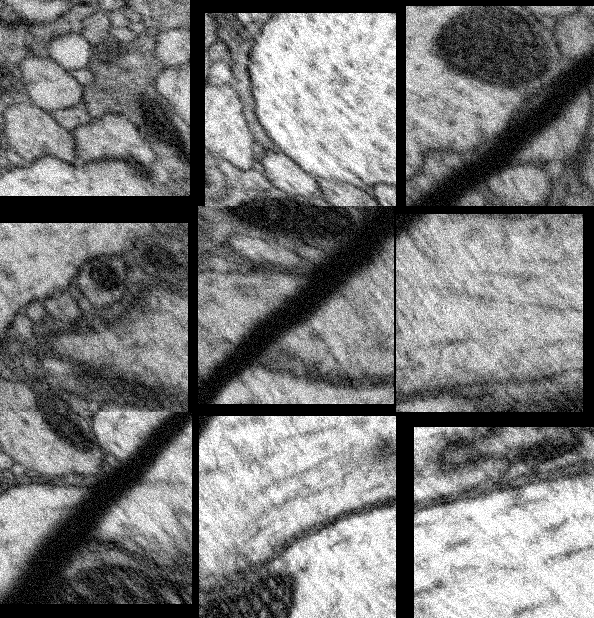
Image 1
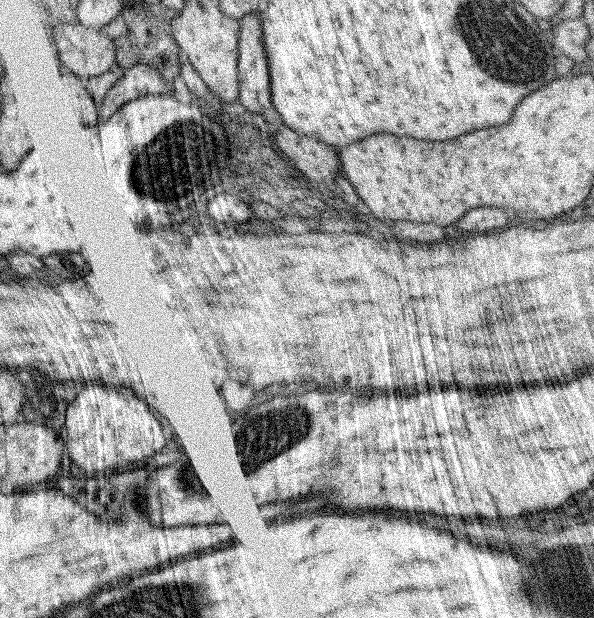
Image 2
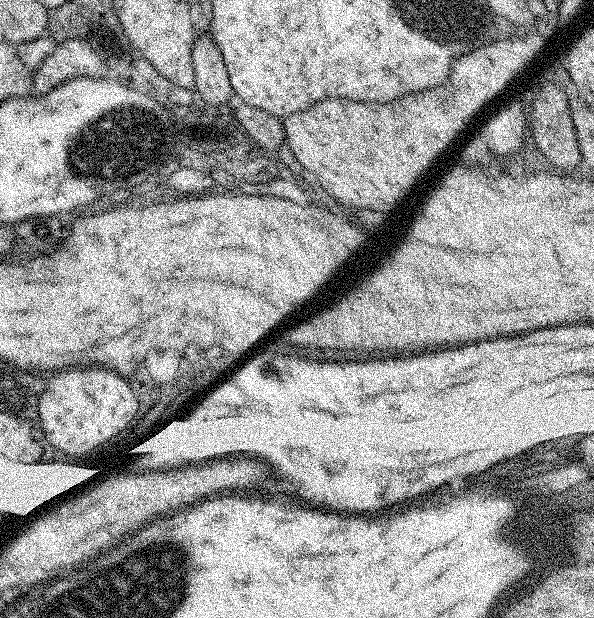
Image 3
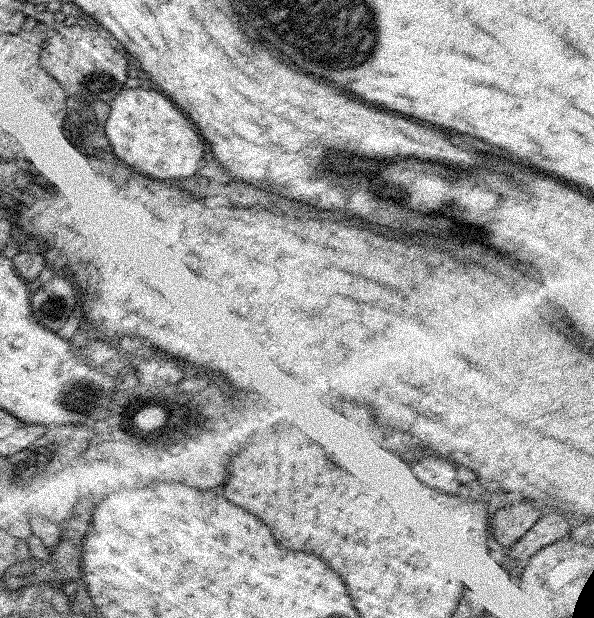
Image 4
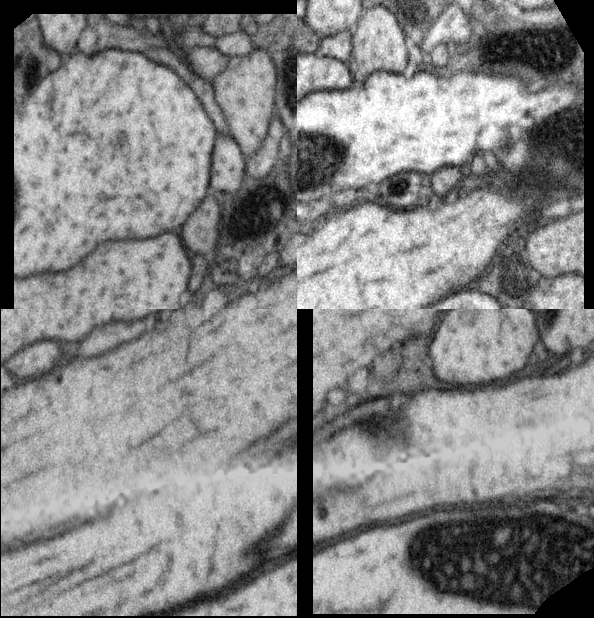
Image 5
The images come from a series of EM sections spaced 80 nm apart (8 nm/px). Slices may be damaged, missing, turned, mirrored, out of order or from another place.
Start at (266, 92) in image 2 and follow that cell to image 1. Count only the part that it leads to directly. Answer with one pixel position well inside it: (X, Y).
(283, 170)

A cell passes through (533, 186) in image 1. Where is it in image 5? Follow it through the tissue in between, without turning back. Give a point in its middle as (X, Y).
(38, 359)

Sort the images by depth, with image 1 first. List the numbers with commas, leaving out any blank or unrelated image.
1, 4, 5, 3, 2

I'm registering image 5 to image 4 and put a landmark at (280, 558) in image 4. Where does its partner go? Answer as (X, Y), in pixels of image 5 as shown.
(93, 231)

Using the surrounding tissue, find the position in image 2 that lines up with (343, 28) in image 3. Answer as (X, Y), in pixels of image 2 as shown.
(408, 66)

